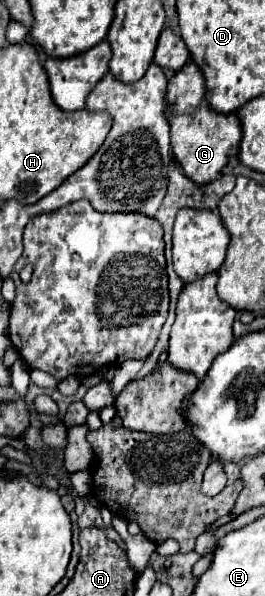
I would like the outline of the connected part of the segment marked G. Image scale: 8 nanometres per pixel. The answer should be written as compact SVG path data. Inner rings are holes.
M189 61L185 63L175 77L169 81L167 89L167 117L171 123L171 151L175 159L183 165L185 175L191 177L191 181L197 183L209 183L213 177L221 173L221 169L227 165L229 157L239 153L241 145L241 123L235 113L217 113L209 109L207 101L207 87L205 77L201 77L201 69Z

